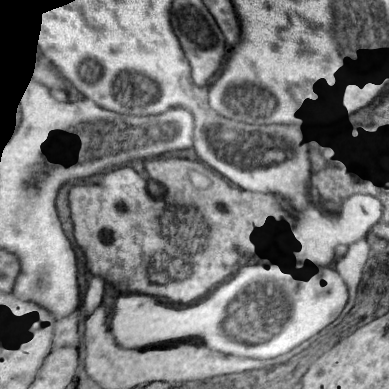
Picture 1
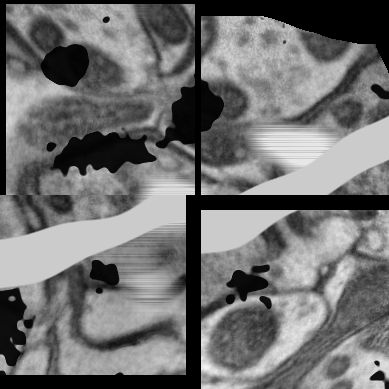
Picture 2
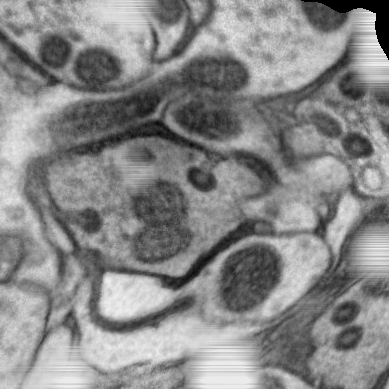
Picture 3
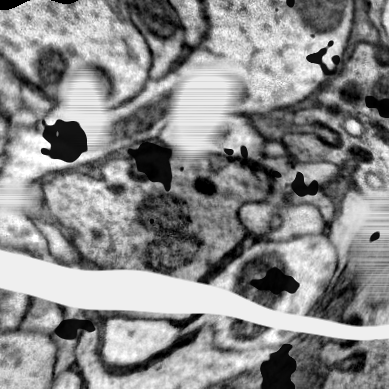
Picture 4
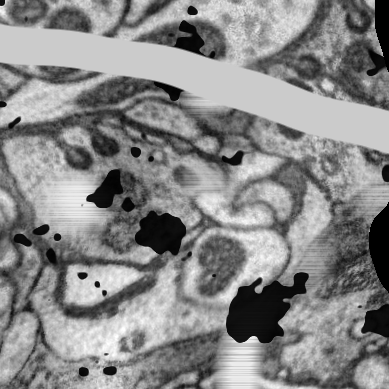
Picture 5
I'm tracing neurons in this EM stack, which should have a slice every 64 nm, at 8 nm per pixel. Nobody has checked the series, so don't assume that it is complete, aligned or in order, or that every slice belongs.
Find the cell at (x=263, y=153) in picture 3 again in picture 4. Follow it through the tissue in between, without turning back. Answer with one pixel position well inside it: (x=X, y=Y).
(x=232, y=136)

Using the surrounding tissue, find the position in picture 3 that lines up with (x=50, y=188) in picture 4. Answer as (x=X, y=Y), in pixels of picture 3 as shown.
(x=47, y=165)

